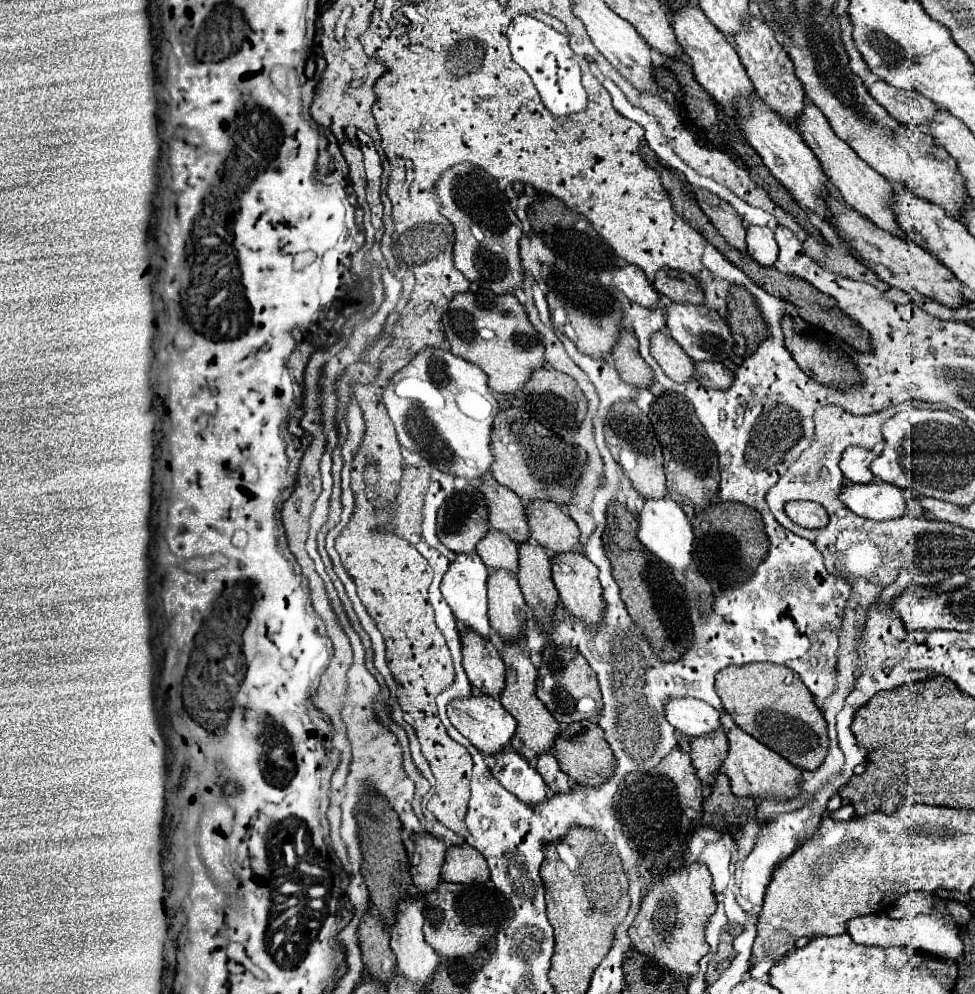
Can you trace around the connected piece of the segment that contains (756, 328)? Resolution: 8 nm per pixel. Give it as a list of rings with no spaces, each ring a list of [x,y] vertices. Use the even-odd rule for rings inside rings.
[[[731,284],[727,322],[733,332],[745,336],[747,348],[753,352],[767,338],[767,326],[763,324],[763,316],[759,316],[759,308],[755,308],[755,300],[749,292],[745,292],[745,288],[739,288],[739,284]]]

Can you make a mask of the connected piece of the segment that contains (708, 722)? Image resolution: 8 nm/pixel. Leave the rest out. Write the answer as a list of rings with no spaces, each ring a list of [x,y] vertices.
[[[697,698],[669,700],[665,706],[665,718],[689,738],[711,736],[721,726],[719,712]]]

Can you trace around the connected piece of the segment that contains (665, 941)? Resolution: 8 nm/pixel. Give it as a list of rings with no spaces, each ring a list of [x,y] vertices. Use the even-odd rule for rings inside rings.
[[[691,864],[689,868],[665,874],[645,890],[641,910],[629,928],[629,938],[643,956],[655,960],[661,968],[691,978],[699,972],[699,960],[709,952],[705,928],[715,910],[717,900],[711,890],[709,870],[701,864]]]

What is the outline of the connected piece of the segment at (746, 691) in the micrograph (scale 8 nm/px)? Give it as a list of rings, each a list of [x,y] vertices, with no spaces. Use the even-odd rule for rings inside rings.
[[[769,662],[745,664],[721,670],[715,678],[715,688],[725,712],[731,714],[741,730],[781,754],[793,766],[801,766],[801,770],[817,770],[823,764],[829,750],[827,722],[797,672]]]

